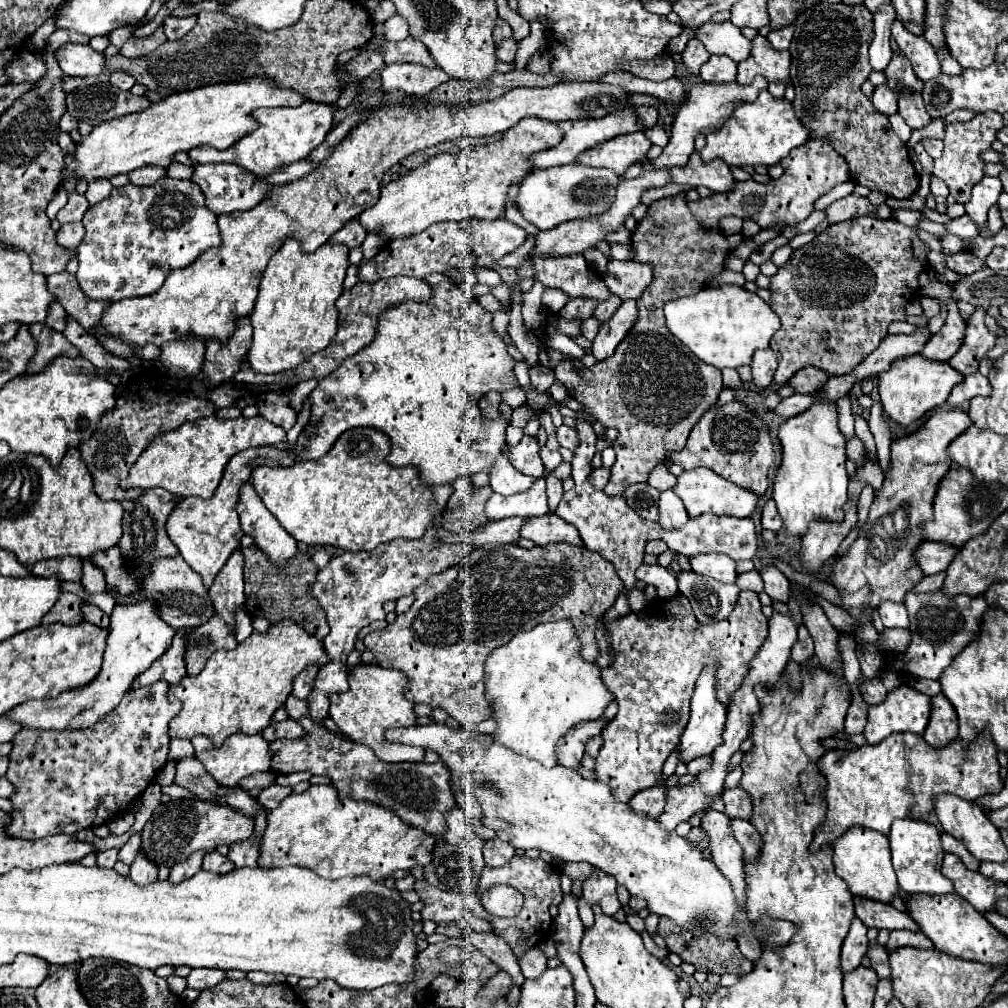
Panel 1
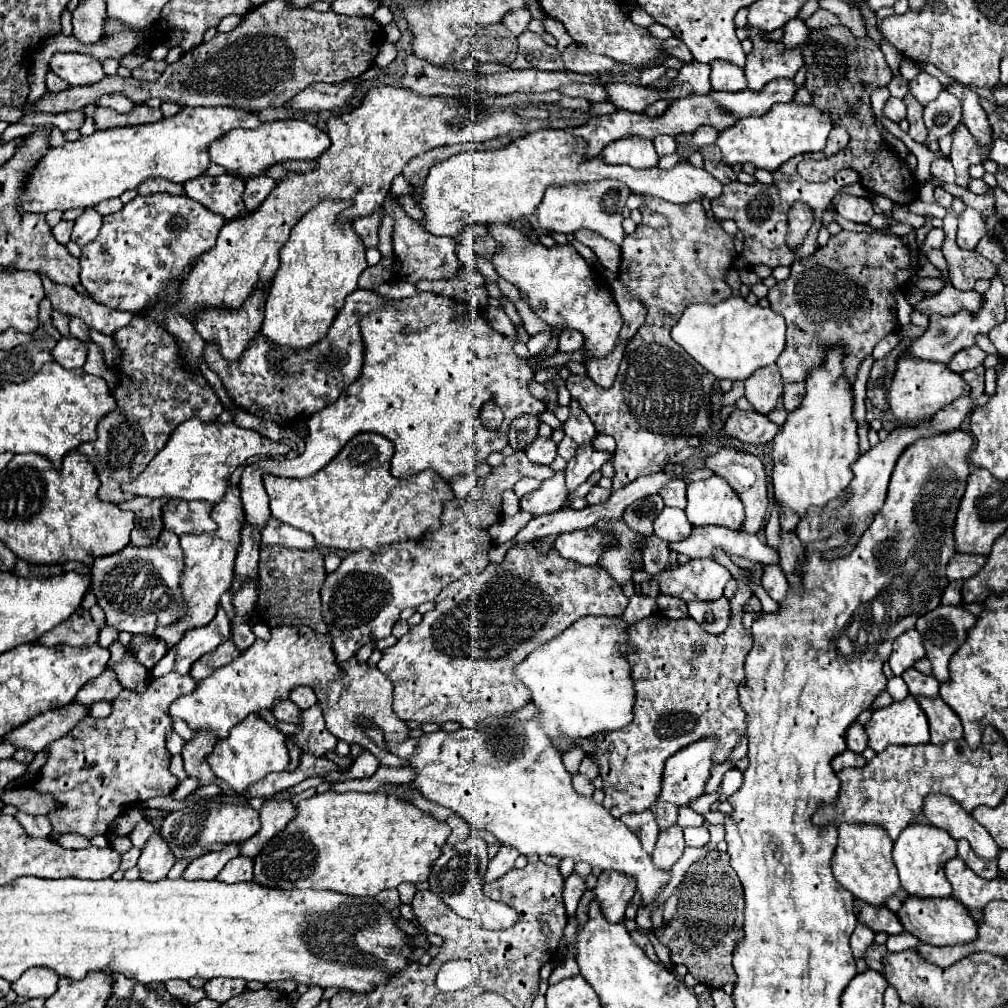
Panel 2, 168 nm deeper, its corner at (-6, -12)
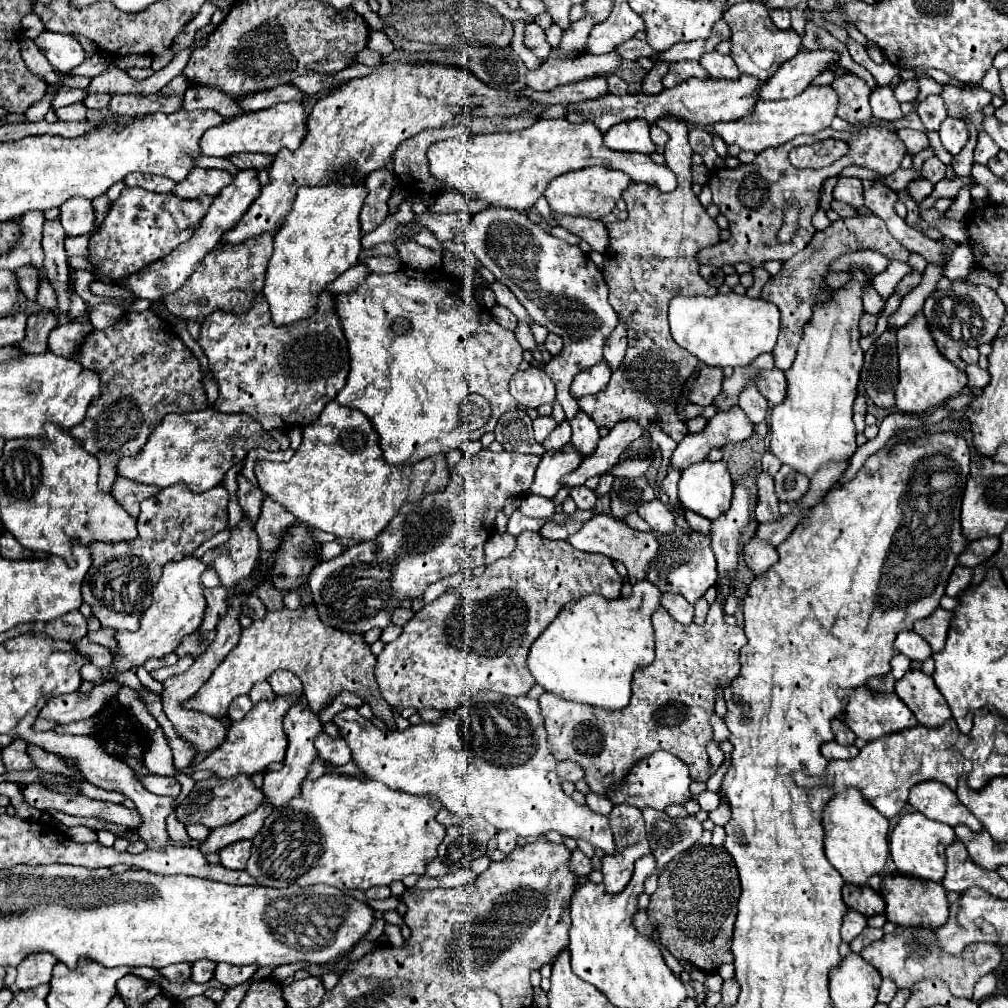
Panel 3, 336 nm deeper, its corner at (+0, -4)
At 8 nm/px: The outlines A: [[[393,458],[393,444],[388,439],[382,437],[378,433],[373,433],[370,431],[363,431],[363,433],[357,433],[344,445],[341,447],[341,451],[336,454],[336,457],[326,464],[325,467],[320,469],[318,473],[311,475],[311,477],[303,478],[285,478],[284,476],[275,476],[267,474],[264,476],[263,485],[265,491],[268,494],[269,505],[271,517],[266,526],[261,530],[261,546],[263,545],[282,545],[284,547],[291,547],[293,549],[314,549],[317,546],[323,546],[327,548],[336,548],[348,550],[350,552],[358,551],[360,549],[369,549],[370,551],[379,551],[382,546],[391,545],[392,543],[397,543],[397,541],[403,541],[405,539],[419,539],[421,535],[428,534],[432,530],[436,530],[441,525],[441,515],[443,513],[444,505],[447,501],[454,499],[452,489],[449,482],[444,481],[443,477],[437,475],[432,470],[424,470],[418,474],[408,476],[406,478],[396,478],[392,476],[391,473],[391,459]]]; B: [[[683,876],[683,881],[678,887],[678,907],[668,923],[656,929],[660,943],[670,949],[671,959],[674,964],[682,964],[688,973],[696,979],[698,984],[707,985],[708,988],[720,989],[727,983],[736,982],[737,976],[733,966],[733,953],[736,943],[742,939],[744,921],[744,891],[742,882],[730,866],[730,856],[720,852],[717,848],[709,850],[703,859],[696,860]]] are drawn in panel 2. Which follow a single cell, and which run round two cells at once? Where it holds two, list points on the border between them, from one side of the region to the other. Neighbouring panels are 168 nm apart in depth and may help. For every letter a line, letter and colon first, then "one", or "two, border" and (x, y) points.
A: two, border (271, 516), (273, 515), (291, 526), (308, 532), (313, 537), (316, 546)
B: one

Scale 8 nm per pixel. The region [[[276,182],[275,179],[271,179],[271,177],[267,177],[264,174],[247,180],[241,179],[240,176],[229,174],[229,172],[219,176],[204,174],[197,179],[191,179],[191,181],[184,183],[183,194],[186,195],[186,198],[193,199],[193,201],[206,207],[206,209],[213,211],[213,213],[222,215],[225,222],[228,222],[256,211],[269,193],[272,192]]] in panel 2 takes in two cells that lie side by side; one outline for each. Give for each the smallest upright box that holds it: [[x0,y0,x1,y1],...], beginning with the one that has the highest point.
[[184,172,245,222],[242,174,276,214]]

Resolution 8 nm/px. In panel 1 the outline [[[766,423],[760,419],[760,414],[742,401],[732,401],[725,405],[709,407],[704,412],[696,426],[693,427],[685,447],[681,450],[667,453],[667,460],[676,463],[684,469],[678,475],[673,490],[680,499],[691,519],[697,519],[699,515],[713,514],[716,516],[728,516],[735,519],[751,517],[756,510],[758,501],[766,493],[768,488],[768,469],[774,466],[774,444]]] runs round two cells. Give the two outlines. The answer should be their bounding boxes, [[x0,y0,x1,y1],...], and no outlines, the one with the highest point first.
[[667,401,774,495],[673,467,761,519]]

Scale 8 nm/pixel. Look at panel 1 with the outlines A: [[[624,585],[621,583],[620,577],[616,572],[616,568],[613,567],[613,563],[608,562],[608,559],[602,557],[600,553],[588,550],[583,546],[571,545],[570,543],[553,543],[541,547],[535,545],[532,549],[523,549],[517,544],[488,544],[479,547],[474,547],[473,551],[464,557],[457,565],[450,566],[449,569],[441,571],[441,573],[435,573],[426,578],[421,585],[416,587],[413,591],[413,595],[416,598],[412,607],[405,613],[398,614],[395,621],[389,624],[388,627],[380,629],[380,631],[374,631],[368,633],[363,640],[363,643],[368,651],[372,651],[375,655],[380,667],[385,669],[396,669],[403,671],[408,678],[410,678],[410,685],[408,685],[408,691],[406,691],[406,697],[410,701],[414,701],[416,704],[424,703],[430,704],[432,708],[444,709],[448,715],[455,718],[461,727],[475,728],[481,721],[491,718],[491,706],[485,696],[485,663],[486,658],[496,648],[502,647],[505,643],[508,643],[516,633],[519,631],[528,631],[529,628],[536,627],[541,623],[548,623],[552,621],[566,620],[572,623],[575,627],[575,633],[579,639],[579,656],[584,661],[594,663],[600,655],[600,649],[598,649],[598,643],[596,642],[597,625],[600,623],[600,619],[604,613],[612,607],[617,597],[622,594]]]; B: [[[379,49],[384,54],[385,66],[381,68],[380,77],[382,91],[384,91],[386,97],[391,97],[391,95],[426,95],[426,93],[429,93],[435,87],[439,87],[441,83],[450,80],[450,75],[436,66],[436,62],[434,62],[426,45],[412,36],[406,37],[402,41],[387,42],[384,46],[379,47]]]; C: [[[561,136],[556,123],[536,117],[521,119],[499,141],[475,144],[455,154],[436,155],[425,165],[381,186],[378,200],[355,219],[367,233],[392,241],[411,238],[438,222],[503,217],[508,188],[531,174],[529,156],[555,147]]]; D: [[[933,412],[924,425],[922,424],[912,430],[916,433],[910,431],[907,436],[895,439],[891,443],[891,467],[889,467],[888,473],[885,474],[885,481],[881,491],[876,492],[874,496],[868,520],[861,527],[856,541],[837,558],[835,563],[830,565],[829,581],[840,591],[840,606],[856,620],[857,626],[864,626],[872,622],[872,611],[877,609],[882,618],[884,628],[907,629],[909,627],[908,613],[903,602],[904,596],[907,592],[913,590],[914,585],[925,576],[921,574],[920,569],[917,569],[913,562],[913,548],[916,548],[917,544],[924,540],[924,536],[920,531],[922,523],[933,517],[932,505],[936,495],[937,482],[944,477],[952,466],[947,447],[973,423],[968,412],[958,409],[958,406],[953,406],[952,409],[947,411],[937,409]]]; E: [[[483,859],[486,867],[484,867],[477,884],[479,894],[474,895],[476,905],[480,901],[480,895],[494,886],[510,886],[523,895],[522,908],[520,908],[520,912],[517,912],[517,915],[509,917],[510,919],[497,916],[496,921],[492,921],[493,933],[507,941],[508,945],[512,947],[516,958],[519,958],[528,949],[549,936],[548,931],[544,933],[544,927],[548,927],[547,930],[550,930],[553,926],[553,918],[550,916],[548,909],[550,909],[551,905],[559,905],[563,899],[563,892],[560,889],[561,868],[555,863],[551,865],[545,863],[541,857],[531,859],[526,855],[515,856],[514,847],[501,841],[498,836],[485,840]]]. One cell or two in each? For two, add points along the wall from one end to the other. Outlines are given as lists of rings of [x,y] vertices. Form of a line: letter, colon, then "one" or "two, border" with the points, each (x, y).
A: one
B: two, border (385, 64), (409, 62), (426, 67), (437, 66)
C: one
D: two, border (903, 602), (883, 599), (877, 608)
E: two, border (515, 856), (502, 866), (486, 866)

